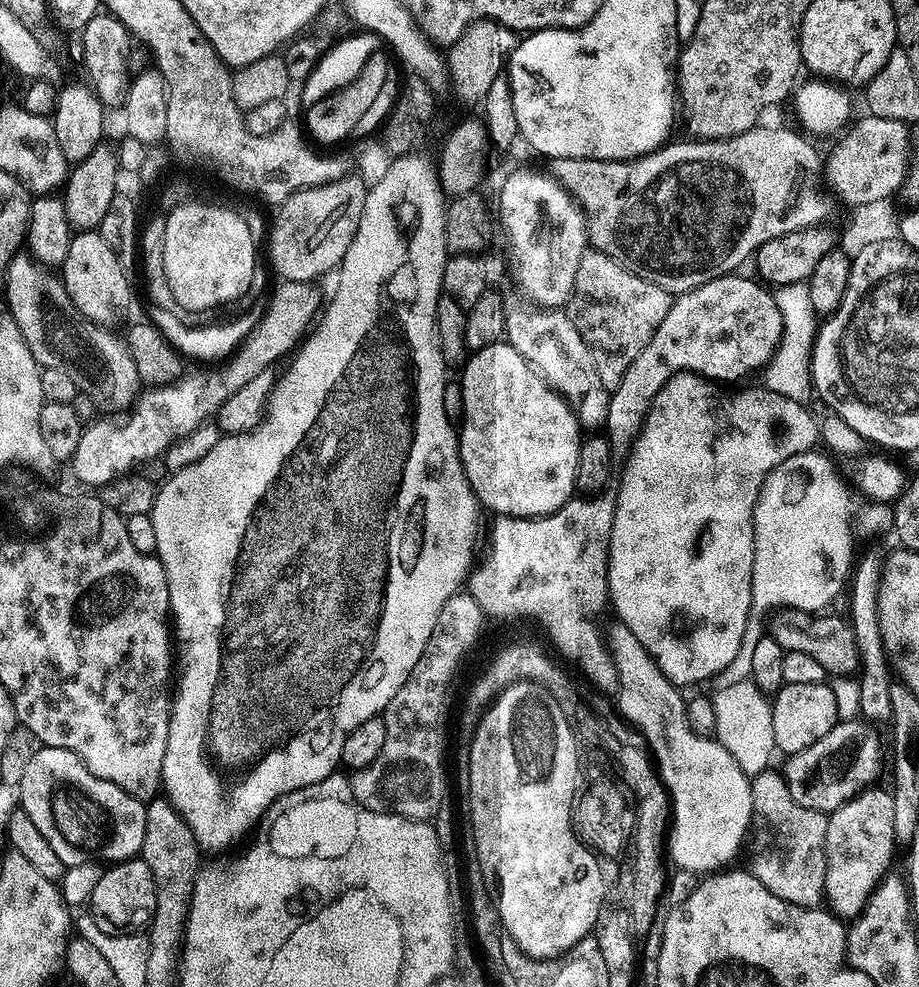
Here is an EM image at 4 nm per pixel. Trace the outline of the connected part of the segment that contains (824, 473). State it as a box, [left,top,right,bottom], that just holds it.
[752,455,854,614]

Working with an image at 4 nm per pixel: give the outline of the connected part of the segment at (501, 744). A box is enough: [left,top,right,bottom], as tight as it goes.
[468,680,600,959]

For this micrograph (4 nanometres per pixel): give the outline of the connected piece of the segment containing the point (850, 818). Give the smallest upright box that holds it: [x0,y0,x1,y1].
[824,787,898,918]

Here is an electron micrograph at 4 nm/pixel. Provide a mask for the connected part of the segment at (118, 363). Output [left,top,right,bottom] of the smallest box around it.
[2,254,142,414]

